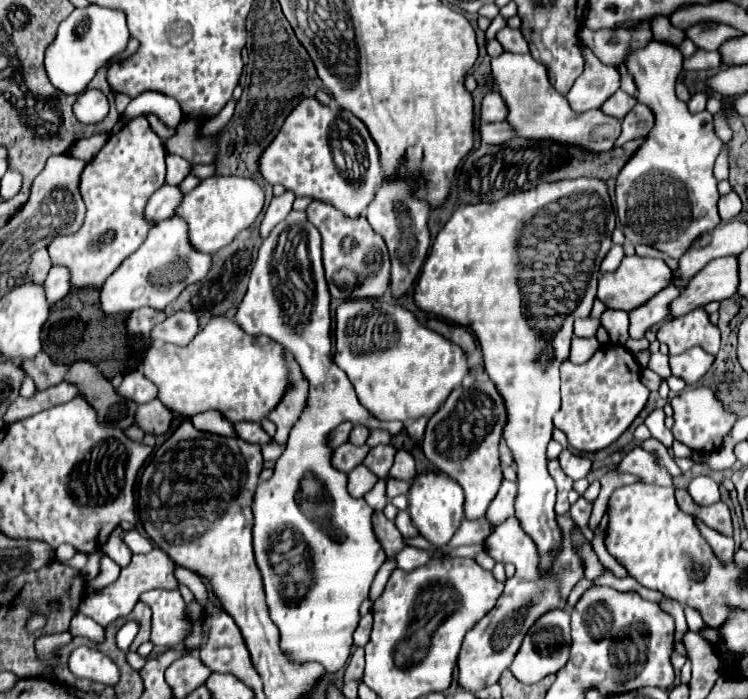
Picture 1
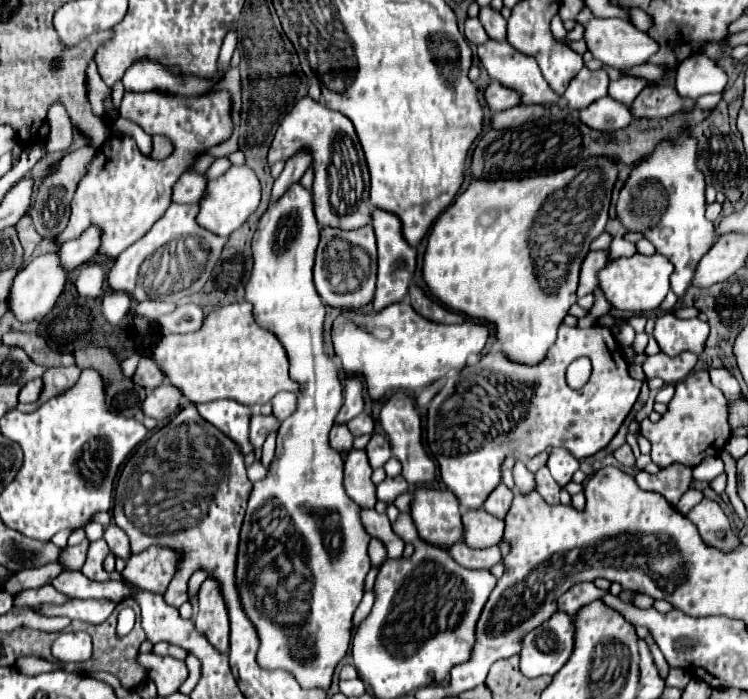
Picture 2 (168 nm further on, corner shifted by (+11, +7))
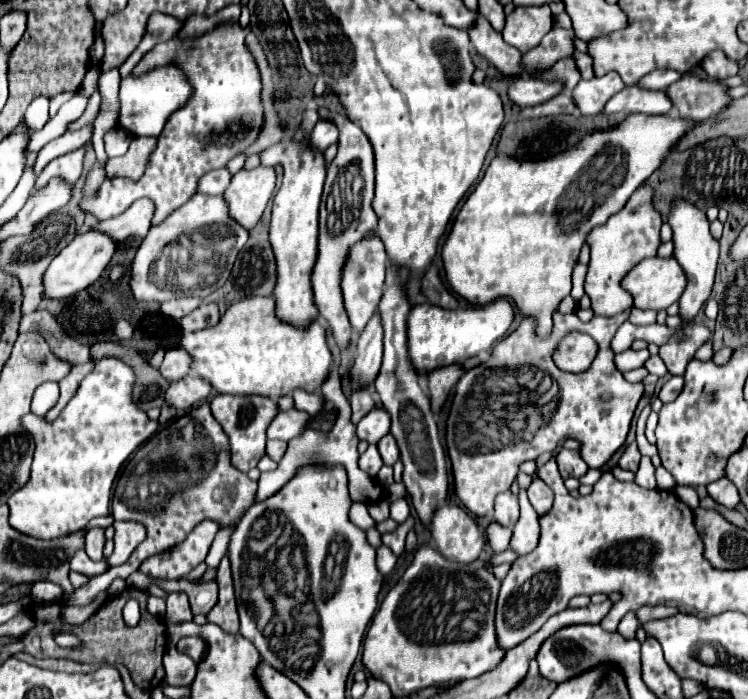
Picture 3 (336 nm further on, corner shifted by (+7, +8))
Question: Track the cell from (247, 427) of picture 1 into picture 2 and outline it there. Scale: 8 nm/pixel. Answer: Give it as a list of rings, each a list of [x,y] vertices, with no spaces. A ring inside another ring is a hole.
[[[254,415],[252,417],[252,425],[250,425],[250,437],[252,437],[252,445],[256,449],[260,449],[266,441],[266,437],[274,431],[278,431],[280,427],[280,421],[274,417],[274,415]]]

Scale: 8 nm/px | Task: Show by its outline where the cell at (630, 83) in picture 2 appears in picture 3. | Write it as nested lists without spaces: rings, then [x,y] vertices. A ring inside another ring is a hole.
[[[656,70],[650,72],[648,76],[644,76],[644,80],[638,80],[636,86],[638,88],[652,88],[652,90],[664,90],[668,88],[672,82],[676,82],[682,74],[674,72],[674,70]]]

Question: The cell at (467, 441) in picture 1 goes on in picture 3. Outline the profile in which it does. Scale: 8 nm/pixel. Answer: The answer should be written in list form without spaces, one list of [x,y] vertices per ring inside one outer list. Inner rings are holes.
[[[622,312],[612,318],[596,316],[588,324],[580,322],[576,314],[554,314],[554,330],[552,336],[546,340],[540,340],[534,336],[534,322],[530,318],[522,320],[520,326],[506,336],[498,346],[494,346],[488,362],[478,364],[476,368],[464,372],[460,376],[452,400],[450,400],[450,414],[446,420],[446,448],[452,462],[452,476],[454,476],[454,490],[456,496],[464,502],[464,506],[474,512],[476,516],[486,516],[494,508],[496,494],[510,488],[510,484],[516,480],[518,466],[526,460],[534,460],[542,452],[554,450],[560,440],[576,440],[580,442],[580,454],[584,456],[584,462],[590,468],[602,468],[610,456],[624,444],[626,434],[630,430],[630,422],[634,416],[634,410],[638,406],[638,400],[644,394],[644,384],[630,384],[624,380],[622,372],[614,366],[614,352],[610,350],[610,340],[614,338],[618,326],[628,318],[628,312]],[[568,332],[584,332],[590,334],[600,350],[594,358],[592,366],[586,372],[580,374],[568,374],[560,372],[552,360],[552,352],[556,350],[556,344]],[[538,394],[542,394],[538,398]],[[604,396],[610,396],[608,402],[604,402]]]

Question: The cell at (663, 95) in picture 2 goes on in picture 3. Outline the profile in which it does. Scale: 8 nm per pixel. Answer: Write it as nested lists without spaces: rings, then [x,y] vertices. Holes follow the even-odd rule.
[[[694,76],[680,78],[676,84],[670,84],[664,94],[672,100],[674,108],[686,122],[706,120],[730,104],[726,86],[702,82]]]

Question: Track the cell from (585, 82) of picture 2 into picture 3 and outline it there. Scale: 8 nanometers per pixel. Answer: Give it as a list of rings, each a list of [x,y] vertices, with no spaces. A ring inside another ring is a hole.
[[[608,72],[608,76],[596,76],[592,80],[580,80],[578,86],[572,90],[572,100],[576,108],[584,116],[600,114],[604,104],[624,88],[624,82],[616,72]]]

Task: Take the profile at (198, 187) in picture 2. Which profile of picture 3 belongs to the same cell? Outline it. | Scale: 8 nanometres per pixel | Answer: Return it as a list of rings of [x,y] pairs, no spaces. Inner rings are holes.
[[[218,168],[218,170],[212,170],[208,174],[204,174],[200,178],[200,188],[198,192],[204,192],[204,194],[222,194],[230,184],[230,172],[226,168]]]

